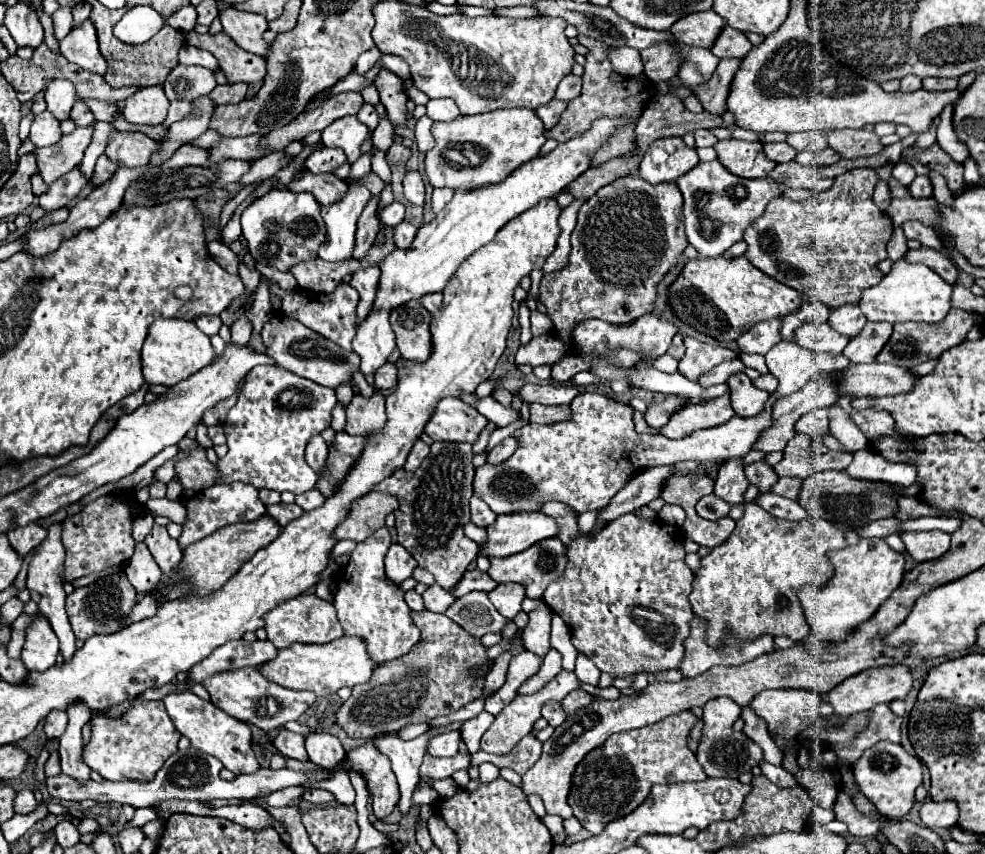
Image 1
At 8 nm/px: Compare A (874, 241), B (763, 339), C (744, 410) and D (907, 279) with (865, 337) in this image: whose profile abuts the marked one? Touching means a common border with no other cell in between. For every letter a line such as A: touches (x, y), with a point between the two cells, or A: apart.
A: apart
B: apart
C: apart
D: touches (880, 321)

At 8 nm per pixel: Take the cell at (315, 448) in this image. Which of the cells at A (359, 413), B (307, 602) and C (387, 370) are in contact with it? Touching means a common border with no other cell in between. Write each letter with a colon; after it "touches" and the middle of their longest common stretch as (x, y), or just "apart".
A: apart
B: apart
C: apart

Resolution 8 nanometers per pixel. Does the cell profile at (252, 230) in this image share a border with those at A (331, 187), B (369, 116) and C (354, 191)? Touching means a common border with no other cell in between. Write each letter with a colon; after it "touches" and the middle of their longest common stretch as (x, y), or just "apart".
A: touches (307, 192)
B: apart
C: touches (325, 231)

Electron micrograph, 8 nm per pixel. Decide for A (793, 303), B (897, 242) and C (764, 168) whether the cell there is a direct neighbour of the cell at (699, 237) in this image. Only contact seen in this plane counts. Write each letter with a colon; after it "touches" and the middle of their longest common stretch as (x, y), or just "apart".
A: touches (710, 257)
B: apart
C: touches (736, 174)

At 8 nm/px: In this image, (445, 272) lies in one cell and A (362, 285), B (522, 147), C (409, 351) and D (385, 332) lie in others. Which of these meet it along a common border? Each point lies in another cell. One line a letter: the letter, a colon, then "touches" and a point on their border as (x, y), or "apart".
A: touches (377, 287)
B: touches (498, 182)
C: touches (403, 303)
D: touches (380, 308)

